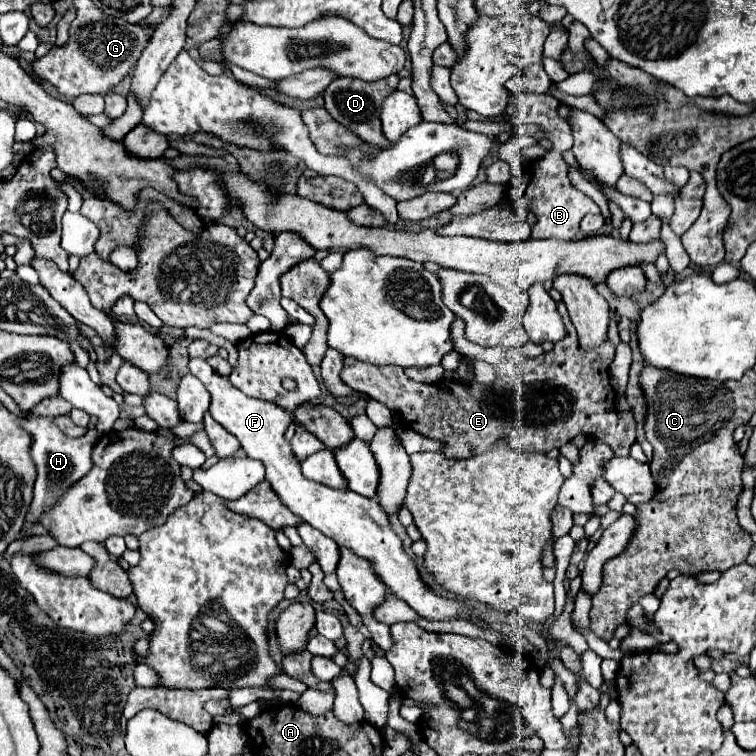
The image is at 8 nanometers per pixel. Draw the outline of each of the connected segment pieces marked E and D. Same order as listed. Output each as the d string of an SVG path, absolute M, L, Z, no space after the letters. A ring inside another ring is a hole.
M564 303L558 305L558 311L566 323L566 337L554 343L550 351L524 361L528 367L522 369L522 381L500 375L488 389L474 381L462 385L450 379L428 385L408 379L400 367L376 367L352 357L344 359L340 377L358 393L368 393L392 411L400 411L402 419L408 421L414 431L444 441L444 455L452 459L468 459L486 453L498 439L514 437L520 437L518 451L546 453L554 447L562 447L578 433L608 443L616 457L628 457L630 447L636 441L636 421L632 413L618 413L614 409L614 389L610 387L608 377L614 347L606 341L602 347L582 349Z
M390 75L382 81L358 81L358 79L350 79L350 77L336 77L334 83L330 83L330 87L324 91L324 101L326 101L326 111L342 125L346 125L348 129L352 129L360 139L364 139L368 145L378 147L378 149L386 149L390 147L390 141L382 135L380 129L380 107L384 103L384 99L396 91L400 77L398 75Z

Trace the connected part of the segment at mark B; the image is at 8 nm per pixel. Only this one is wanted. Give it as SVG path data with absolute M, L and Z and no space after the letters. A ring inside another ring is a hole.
M550 149L546 157L532 161L530 171L524 177L514 179L508 187L508 195L512 197L512 205L526 209L538 217L538 223L532 227L534 239L574 239L578 235L578 227L584 215L600 213L600 207L586 197L582 191L572 187L568 179L568 165L562 159L562 151Z

